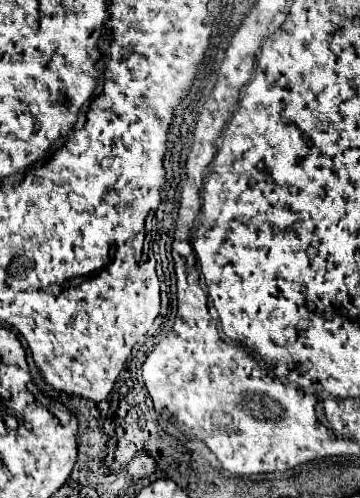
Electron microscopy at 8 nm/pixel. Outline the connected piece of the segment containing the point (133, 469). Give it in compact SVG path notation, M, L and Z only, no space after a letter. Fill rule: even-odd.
M141 451L133 457L133 461L129 461L129 467L127 467L127 473L131 475L133 481L139 481L139 479L145 479L149 477L151 473L155 473L157 469L157 463L151 459L149 453Z

